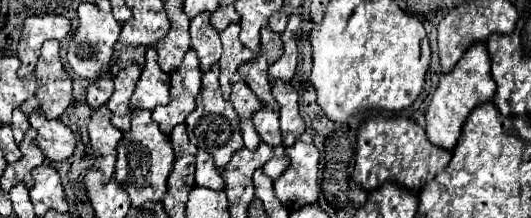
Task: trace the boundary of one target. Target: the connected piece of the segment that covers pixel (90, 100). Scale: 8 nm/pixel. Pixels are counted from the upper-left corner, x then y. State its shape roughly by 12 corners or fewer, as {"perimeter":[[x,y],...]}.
{"perimeter":[[110,74],[92,82],[86,104],[96,110],[108,102],[114,92]]}

